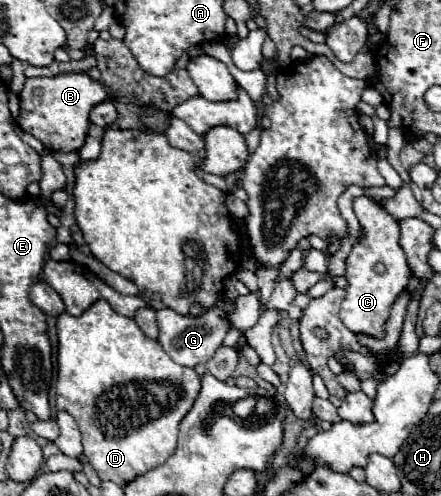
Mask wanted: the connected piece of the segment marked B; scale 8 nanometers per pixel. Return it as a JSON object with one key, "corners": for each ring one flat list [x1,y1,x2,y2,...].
{"corners":[[65,72,51,78,27,78,19,96,19,126,27,134,39,138,53,152,73,152,85,144,89,134,89,112,93,106,109,100,111,88,93,80,87,72]]}

